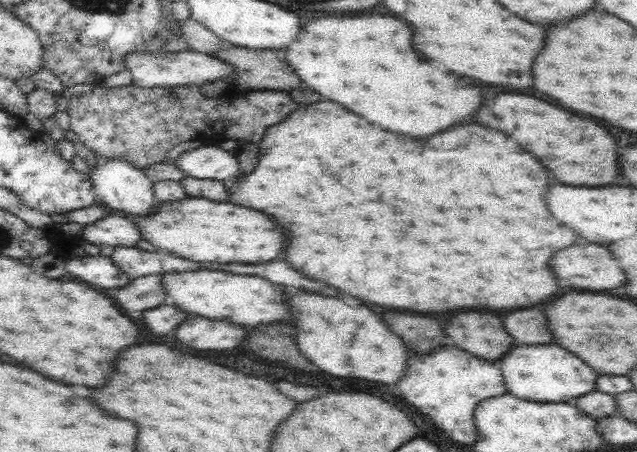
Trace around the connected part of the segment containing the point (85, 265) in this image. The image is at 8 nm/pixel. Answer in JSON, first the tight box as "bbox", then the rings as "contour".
{"bbox":[65,256,129,289],"contour":[[[76,256],[65,263],[68,275],[88,283],[92,289],[116,289],[129,282],[127,277],[104,256]]]}

